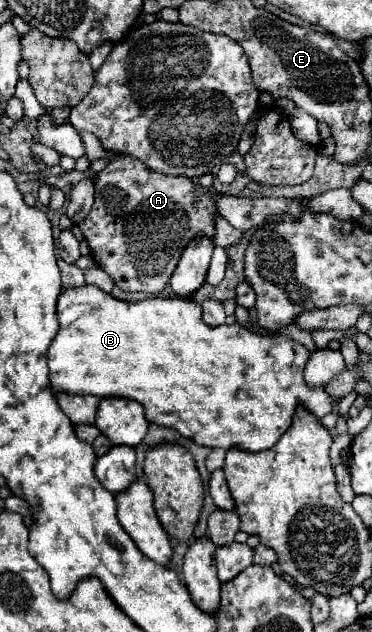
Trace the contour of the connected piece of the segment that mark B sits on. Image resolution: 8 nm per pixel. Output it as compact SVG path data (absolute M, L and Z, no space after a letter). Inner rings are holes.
M79 286L79 288L67 288L59 294L57 300L57 314L61 318L61 328L55 336L55 340L51 342L51 350L47 352L49 358L49 366L51 366L51 374L49 374L49 382L51 382L51 392L59 394L59 392L71 392L71 394L93 394L97 398L113 398L113 396L121 396L121 398L131 398L137 400L139 404L143 404L145 408L145 416L149 422L155 422L159 426L167 426L177 430L181 436L193 440L199 446L207 446L207 448L243 448L249 452L261 452L271 448L281 436L283 432L291 426L291 418L295 414L295 404L301 402L305 404L307 410L311 410L313 414L317 414L319 418L323 418L325 414L329 414L333 410L333 400L325 396L323 390L311 390L305 380L303 380L303 368L309 360L309 350L285 336L257 336L253 332L249 332L247 328L243 328L241 324L223 324L223 326L209 326L203 322L201 318L201 306L197 302L193 302L191 298L163 298L163 296L155 296L155 298L147 298L147 300L139 300L139 302L125 302L125 300L117 300L113 298L109 292L103 292L97 286Z

